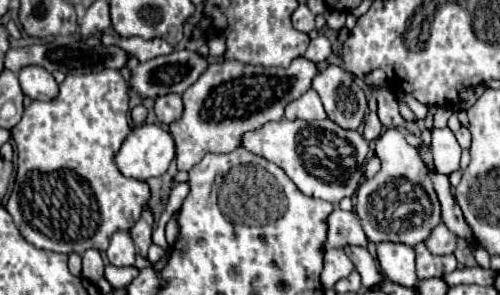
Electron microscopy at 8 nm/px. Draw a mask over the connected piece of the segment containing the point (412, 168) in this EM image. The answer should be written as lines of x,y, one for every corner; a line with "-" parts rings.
387,128
375,140
375,156
381,160
379,172
371,180
365,180
357,190
355,210
365,236
375,244
401,242
415,246
419,242
425,242
433,226
441,222
441,208
417,148
407,144
401,130

